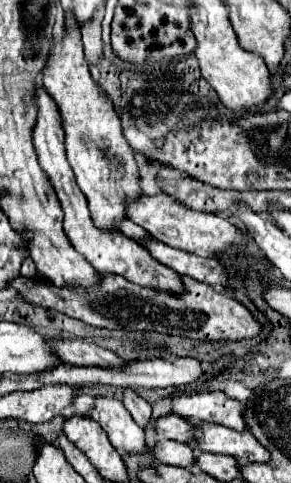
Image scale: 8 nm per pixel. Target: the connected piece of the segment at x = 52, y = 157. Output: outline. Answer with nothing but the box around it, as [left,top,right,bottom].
[33,86,183,292]

